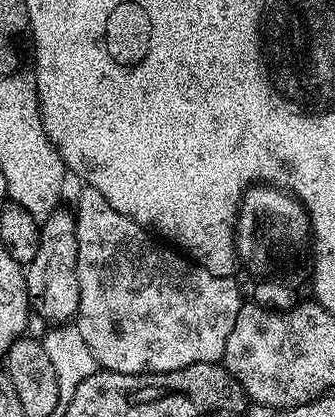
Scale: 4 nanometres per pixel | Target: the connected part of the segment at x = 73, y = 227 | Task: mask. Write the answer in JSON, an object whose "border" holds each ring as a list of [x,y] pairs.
{"border":[[[58,206],[51,218],[41,225],[39,250],[24,269],[25,285],[31,308],[49,322],[69,322],[76,317],[79,306],[79,274],[77,273],[77,218],[65,206]]]}

